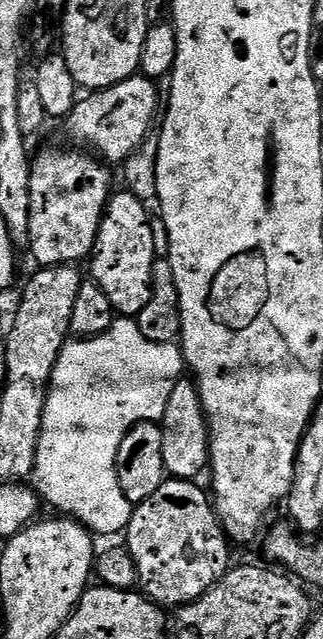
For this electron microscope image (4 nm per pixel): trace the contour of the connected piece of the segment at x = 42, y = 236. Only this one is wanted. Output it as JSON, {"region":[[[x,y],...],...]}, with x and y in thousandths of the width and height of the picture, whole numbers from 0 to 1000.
{"region":[[[146,230],[96,250],[84,380],[90,388],[96,387],[99,402],[121,410],[124,419],[232,415],[248,410],[241,405],[266,407],[279,401],[294,391],[294,372],[319,344],[319,333],[331,329],[334,316],[350,304],[347,263],[266,235],[220,235],[232,236],[192,236],[183,230]]]}

